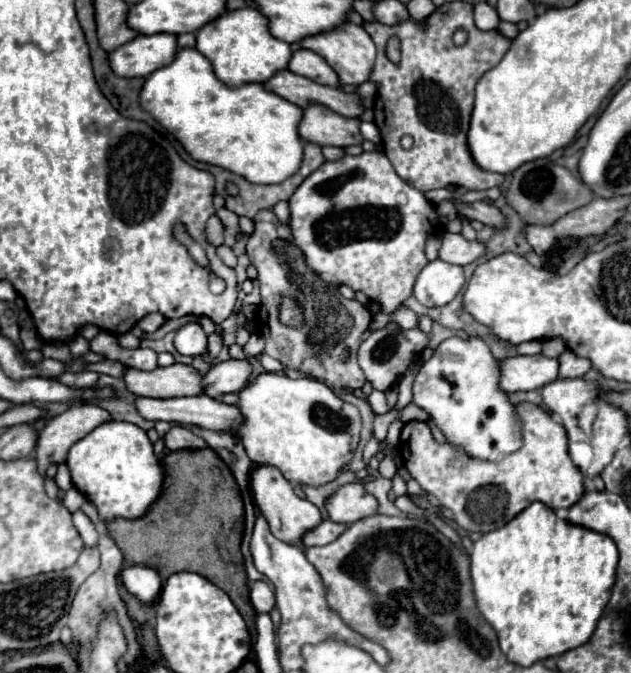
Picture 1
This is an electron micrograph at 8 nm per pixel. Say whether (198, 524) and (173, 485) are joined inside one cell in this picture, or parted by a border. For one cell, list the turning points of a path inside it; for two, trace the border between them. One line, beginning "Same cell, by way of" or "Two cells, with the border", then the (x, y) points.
Same cell, by way of (201, 512)

